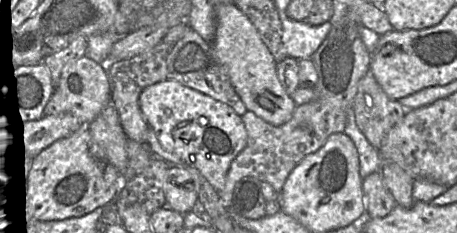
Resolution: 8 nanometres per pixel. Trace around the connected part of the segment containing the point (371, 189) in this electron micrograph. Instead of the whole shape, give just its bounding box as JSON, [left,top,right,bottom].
[362,171,396,217]

